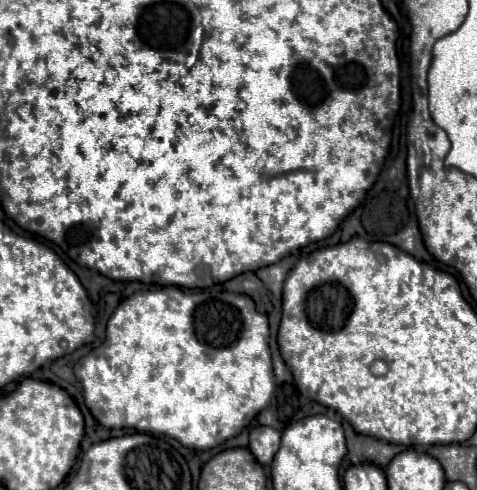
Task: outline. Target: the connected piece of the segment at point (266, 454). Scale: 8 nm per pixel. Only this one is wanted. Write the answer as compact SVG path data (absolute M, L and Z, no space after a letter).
M254 427L250 431L250 451L262 465L270 465L280 449L280 431L272 427Z

